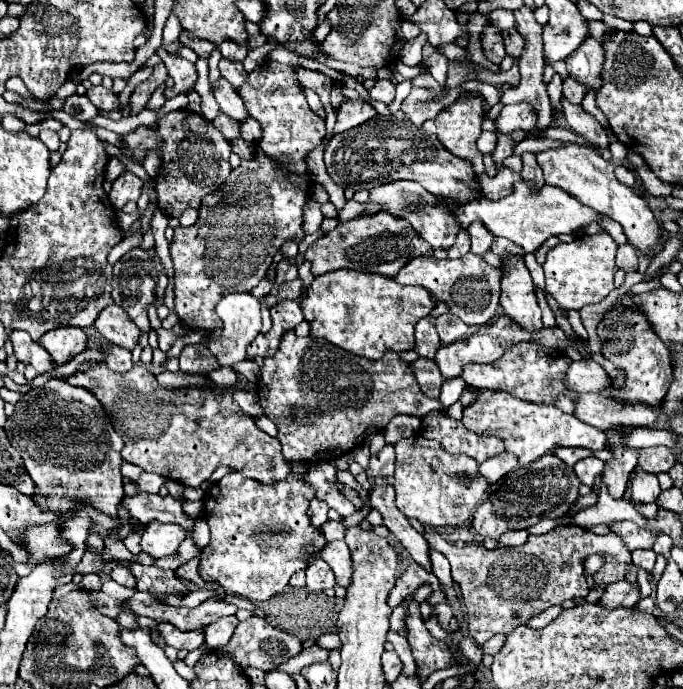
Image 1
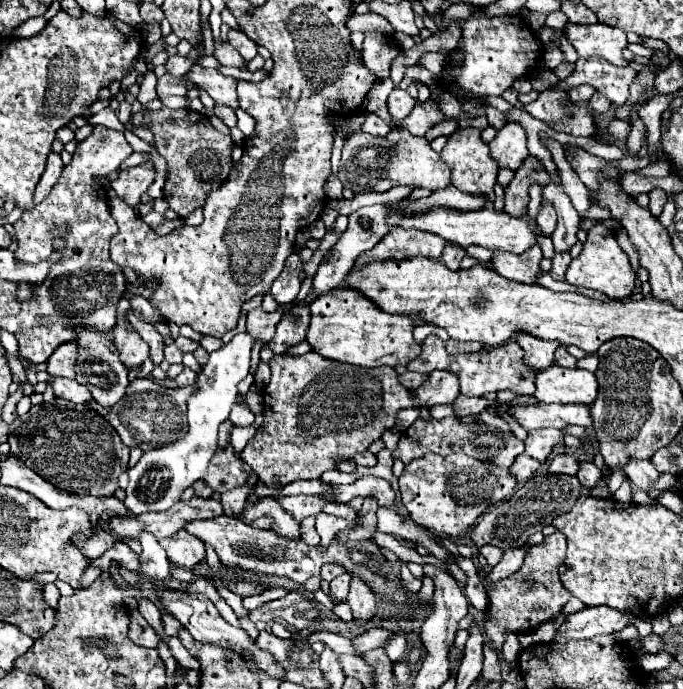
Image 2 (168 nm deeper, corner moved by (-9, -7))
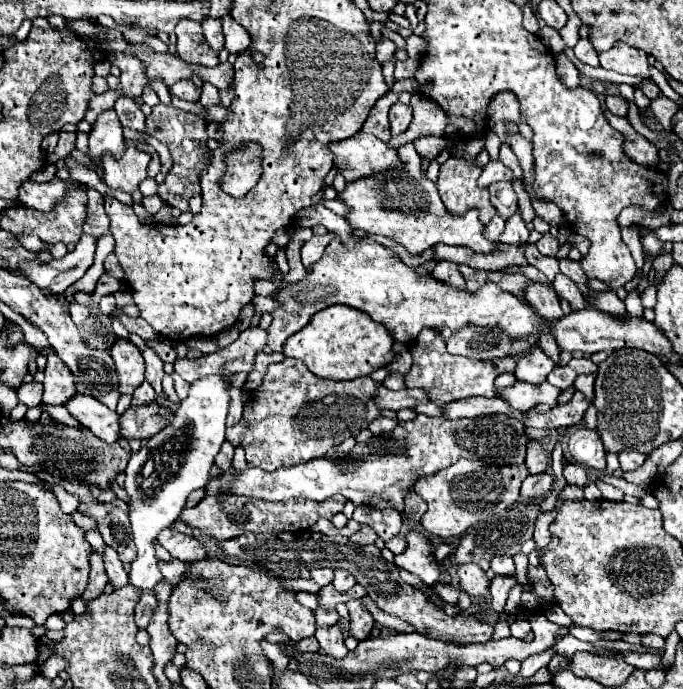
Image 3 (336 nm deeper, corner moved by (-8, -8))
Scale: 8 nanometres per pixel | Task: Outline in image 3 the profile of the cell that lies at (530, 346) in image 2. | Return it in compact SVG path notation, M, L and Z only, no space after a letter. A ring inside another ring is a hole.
M534 347L530 353L522 355L516 361L516 379L526 381L526 383L544 383L548 373L554 369L554 361L540 349Z

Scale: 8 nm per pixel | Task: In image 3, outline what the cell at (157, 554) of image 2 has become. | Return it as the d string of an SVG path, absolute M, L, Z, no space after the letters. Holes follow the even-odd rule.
M208 375L204 379L198 379L190 385L190 393L188 397L180 403L180 407L176 409L176 417L172 419L170 427L164 427L164 431L160 431L158 435L154 435L152 439L146 441L146 445L138 451L132 453L128 467L126 467L126 481L124 481L124 489L130 497L128 501L128 513L130 513L130 525L132 525L132 535L134 535L134 543L138 547L138 555L132 563L130 569L130 585L138 587L138 589L154 589L164 577L158 569L158 557L154 551L154 541L158 537L158 533L166 527L170 527L182 513L186 499L192 491L204 487L208 483L210 477L210 469L214 465L214 457L220 451L220 445L224 441L224 421L228 415L228 407L230 407L230 395L228 389L232 385L232 375Z

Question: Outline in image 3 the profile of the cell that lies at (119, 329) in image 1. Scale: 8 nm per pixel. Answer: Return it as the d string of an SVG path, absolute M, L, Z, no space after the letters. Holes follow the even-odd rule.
M116 339L110 355L118 371L120 393L134 393L134 389L144 381L144 357L142 351L130 339Z

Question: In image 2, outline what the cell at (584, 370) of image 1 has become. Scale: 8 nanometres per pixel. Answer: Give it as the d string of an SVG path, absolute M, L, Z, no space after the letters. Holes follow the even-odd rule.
M551 366L535 378L535 398L543 404L591 404L597 396L597 378L593 372L577 368Z

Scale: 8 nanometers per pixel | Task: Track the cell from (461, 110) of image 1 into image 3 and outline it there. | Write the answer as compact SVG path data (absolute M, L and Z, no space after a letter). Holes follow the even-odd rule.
M452 155L446 163L440 165L438 191L448 211L460 215L472 207L480 209L480 221L486 225L496 209L490 203L488 189L478 187L476 179L480 177L482 167L476 165L476 157L464 159Z

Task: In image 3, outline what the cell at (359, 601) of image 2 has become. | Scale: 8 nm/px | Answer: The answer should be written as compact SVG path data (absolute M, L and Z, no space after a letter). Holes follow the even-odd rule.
M350 599L346 603L348 611L350 611L350 633L362 641L366 637L370 637L370 631L374 627L374 619L370 615L370 611L362 605L360 599Z

